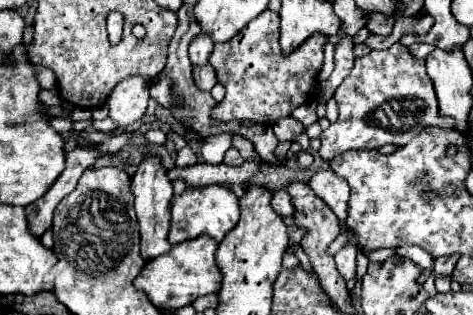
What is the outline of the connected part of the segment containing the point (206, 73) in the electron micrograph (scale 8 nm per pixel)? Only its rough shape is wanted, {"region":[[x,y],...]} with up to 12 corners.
{"region":[[212,65],[194,67],[194,83],[200,91],[216,85]]}

